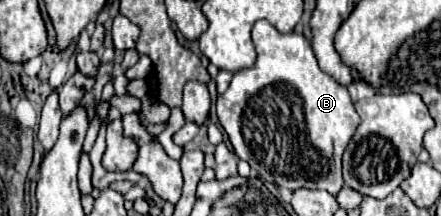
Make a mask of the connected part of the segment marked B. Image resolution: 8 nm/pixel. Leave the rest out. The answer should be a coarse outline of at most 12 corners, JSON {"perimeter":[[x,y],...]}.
{"perimeter":[[253,27],[217,97],[233,151],[291,191],[343,189],[361,121],[303,35]]}

